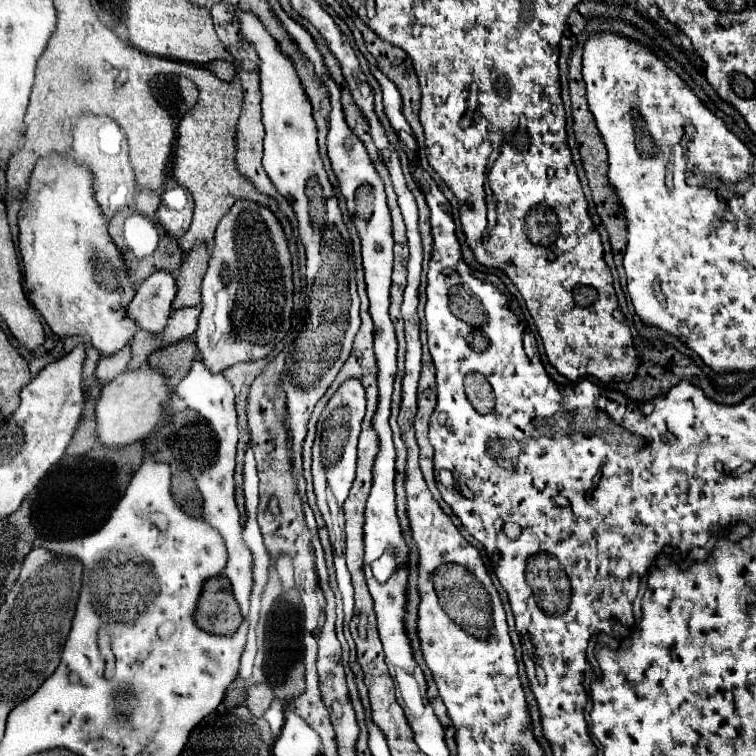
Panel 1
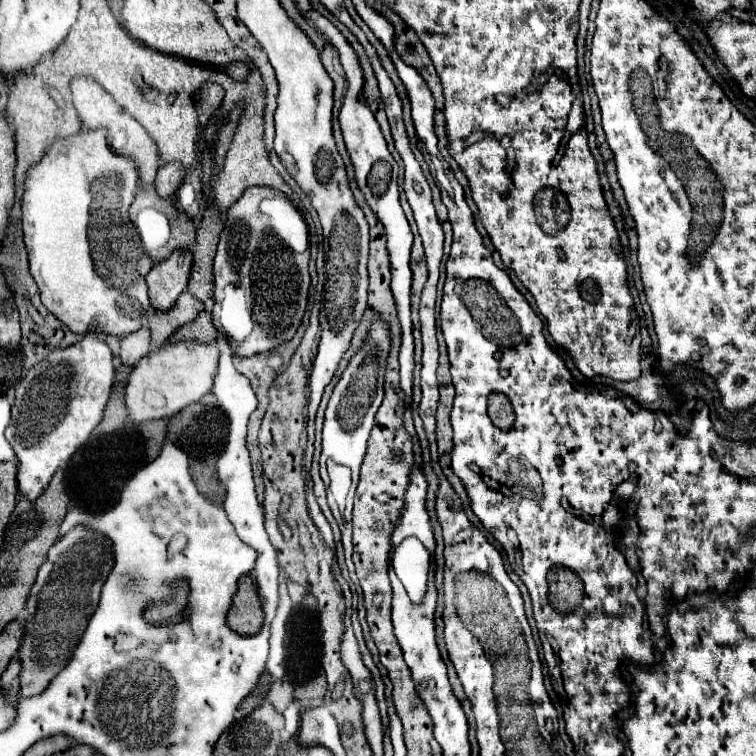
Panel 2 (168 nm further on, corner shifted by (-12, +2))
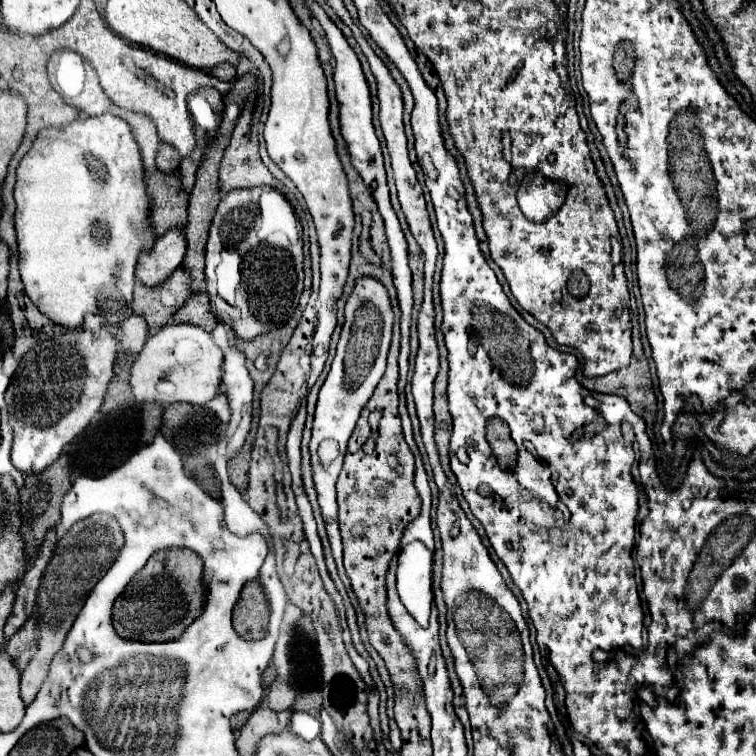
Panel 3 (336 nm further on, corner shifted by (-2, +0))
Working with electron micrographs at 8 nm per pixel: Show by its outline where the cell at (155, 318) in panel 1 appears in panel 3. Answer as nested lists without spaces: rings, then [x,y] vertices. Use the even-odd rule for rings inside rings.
[[[170,230],[154,242],[150,254],[140,256],[140,262],[136,266],[136,278],[148,288],[156,288],[166,282],[176,268],[180,268],[184,254],[186,240],[182,230]]]

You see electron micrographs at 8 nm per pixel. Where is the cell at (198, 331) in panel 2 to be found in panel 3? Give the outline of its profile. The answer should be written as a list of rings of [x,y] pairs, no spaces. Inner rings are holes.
[[[192,294],[186,304],[174,314],[174,324],[194,324],[212,332],[216,328],[216,318],[210,314],[210,304],[206,294]]]

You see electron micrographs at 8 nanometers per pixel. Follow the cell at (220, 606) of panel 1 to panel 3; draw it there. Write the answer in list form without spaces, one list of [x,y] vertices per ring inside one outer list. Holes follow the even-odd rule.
[[[258,580],[244,584],[240,598],[232,610],[234,630],[244,640],[260,640],[268,628],[268,602]]]

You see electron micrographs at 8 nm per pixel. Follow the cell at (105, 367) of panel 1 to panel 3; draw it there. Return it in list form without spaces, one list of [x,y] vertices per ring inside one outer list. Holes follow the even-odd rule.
[[[130,316],[128,320],[124,320],[120,324],[120,348],[122,348],[122,352],[136,356],[142,350],[148,334],[150,332],[146,328],[144,318]]]

